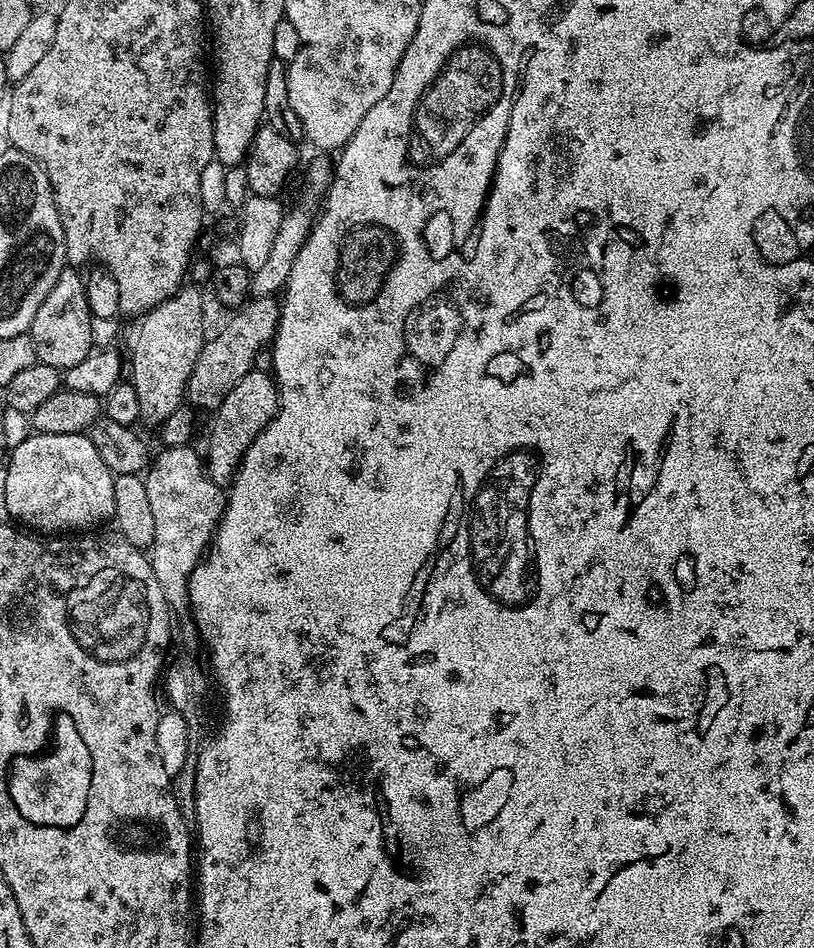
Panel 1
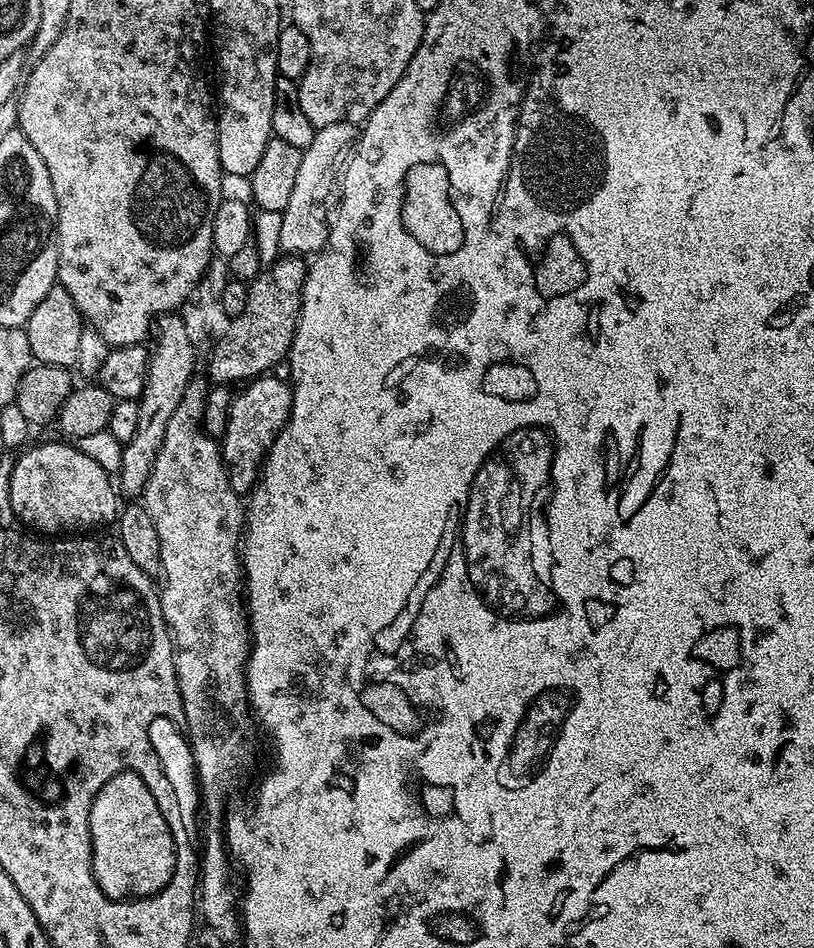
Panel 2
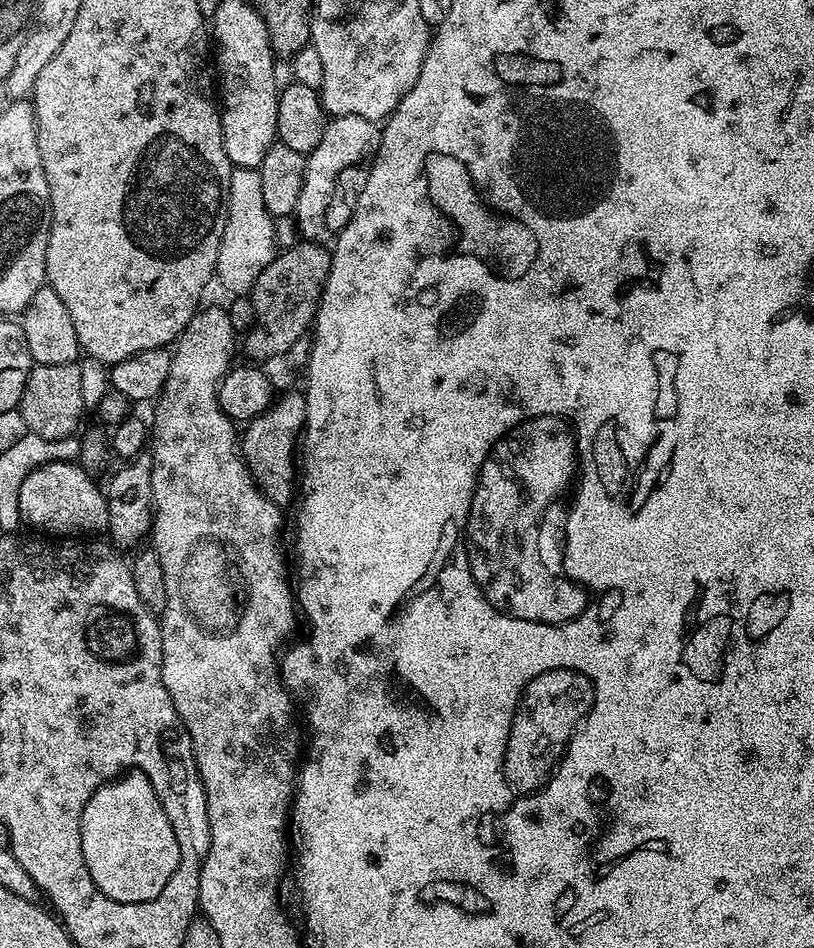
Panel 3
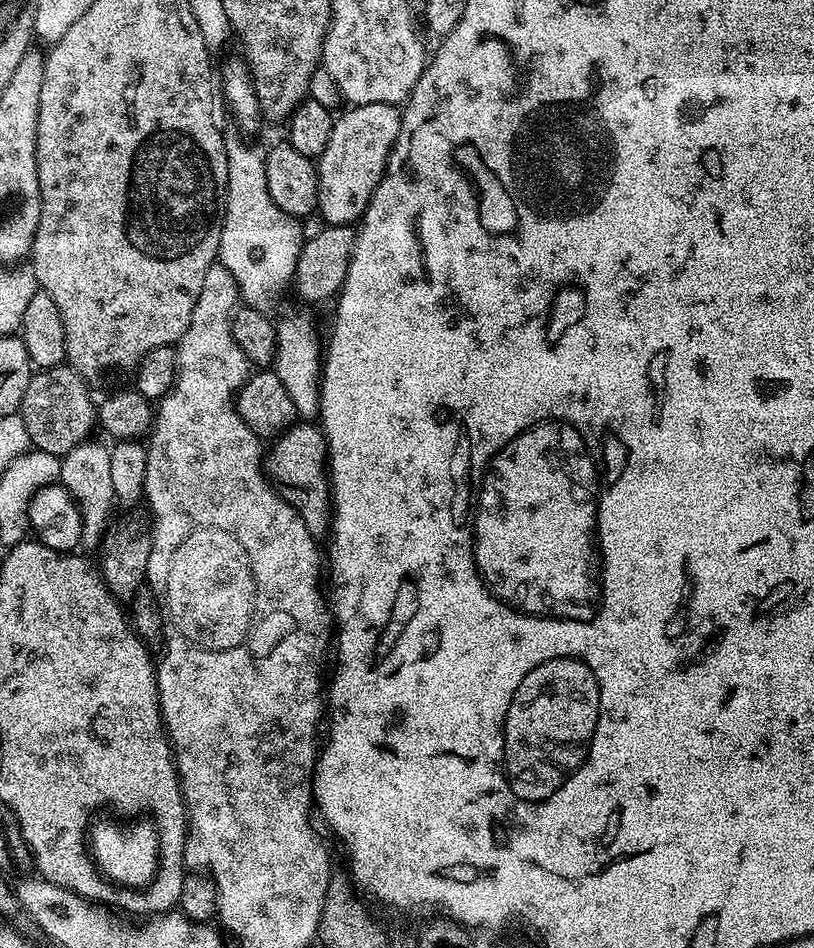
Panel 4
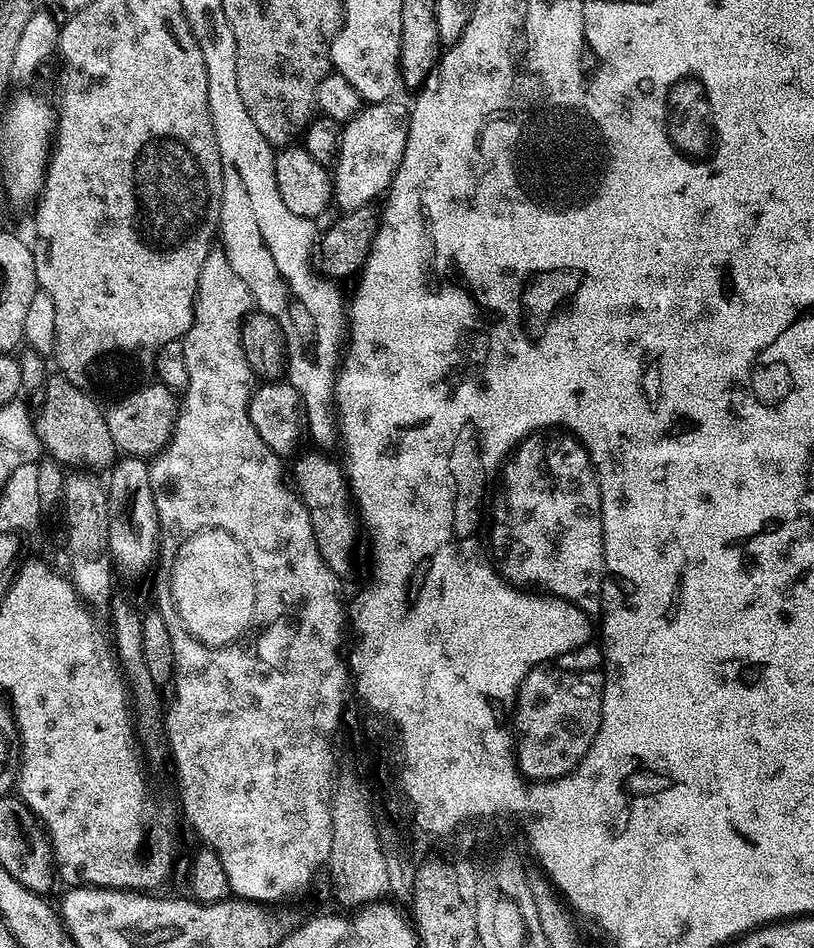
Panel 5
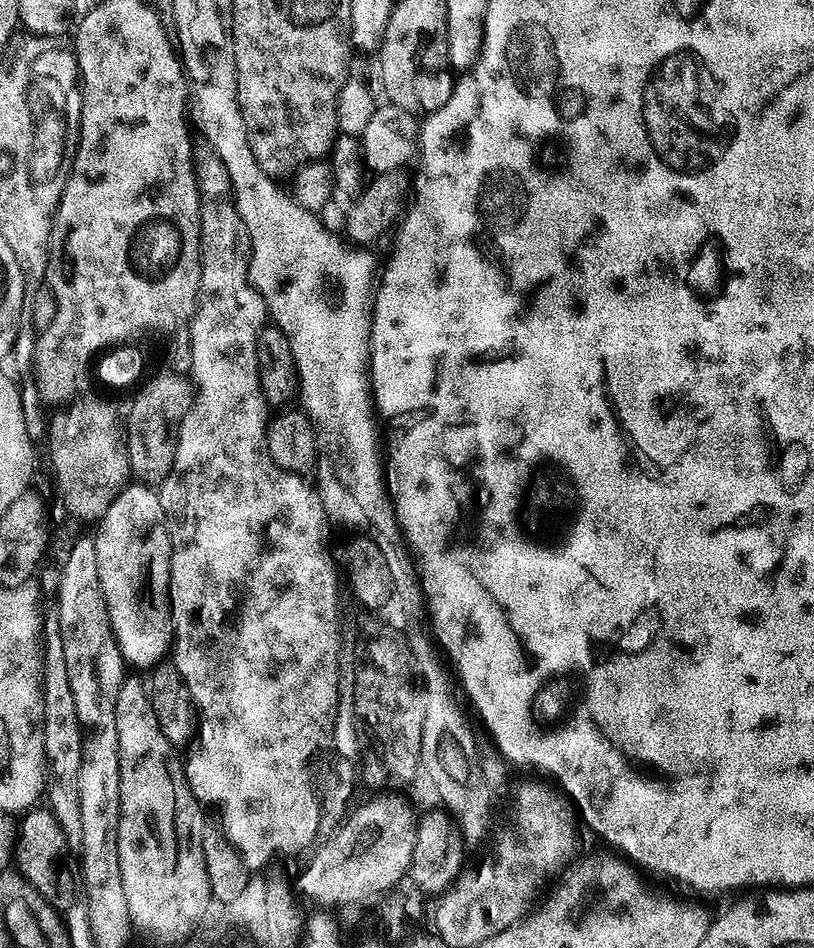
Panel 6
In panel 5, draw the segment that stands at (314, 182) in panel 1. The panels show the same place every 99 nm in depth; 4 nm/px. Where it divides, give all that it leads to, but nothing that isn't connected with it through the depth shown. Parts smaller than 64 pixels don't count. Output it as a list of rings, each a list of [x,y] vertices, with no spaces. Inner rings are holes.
[[[393,98],[380,104],[365,103],[359,114],[343,125],[334,165],[334,204],[340,210],[353,212],[355,208],[369,207],[375,196],[387,193],[398,166],[402,166],[410,108],[398,101]]]

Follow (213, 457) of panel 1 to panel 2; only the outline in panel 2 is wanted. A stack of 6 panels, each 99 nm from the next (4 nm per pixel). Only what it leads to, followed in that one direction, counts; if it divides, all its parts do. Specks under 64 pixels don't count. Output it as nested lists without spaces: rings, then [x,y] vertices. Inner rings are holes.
[[[265,374],[247,381],[241,388],[244,389],[233,395],[232,405],[228,407],[226,430],[219,445],[230,486],[244,498],[260,479],[264,458],[268,455],[274,438],[284,429],[290,418],[292,385],[287,379],[279,380],[276,374]]]

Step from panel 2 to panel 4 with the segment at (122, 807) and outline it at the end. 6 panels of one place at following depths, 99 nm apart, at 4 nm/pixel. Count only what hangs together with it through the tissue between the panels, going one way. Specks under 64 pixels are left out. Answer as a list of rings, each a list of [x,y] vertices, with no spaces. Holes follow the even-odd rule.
[[[148,818],[136,820],[133,824],[99,820],[90,828],[90,855],[95,860],[101,876],[113,885],[121,884],[124,888],[132,888],[128,890],[147,888],[156,879],[156,870],[160,866],[160,836],[156,832],[155,824]]]

